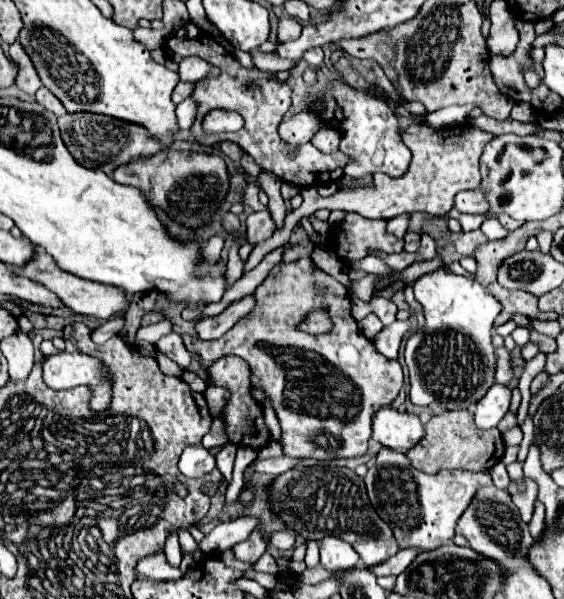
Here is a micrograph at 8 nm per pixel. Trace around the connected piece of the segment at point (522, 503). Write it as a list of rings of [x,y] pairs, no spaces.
[[[525,478],[524,481],[524,493],[518,493],[518,489],[516,489],[516,485],[514,485],[514,483],[510,483],[508,493],[512,495],[512,499],[514,499],[516,507],[520,509],[520,517],[522,517],[522,521],[524,521],[524,523],[528,523],[533,514],[534,502],[538,498],[538,485],[528,478]]]

